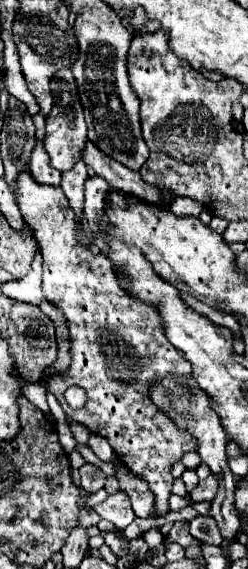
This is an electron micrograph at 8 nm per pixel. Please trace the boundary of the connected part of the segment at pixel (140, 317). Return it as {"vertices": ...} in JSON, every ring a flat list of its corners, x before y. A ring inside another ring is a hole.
{"vertices":[[30,169,18,173,16,177,16,205,22,211,24,219,32,225,34,237,40,243,42,251,42,267,44,267,44,279,42,279,42,293,48,299,50,305,58,307,64,317,70,331,70,367,64,373,54,373,48,377,46,387,58,397,64,413,86,425,90,431,106,437,118,459,128,465,134,473,138,473,150,487,156,499,156,515,152,519,164,517,168,513,168,497,172,493,172,481,170,467,174,461,180,461,180,457,186,451,194,451,196,447,186,445,186,431,180,431,166,415,162,415,156,405,148,397,148,385,154,379,164,377,166,373,180,375,180,365,190,365,176,347,172,347,164,335,164,323,160,323,160,315,156,315,156,307,148,307,148,303,140,303,140,299,132,299,132,295,124,295,124,289,120,287,120,275,112,271,112,261,106,255,92,257,90,249,80,245,76,241,76,223,74,223,74,211,68,205,68,199,64,191,56,185,44,185,38,183],[70,385,78,385,86,391,86,405,82,409,72,409,66,399,64,391]]}

